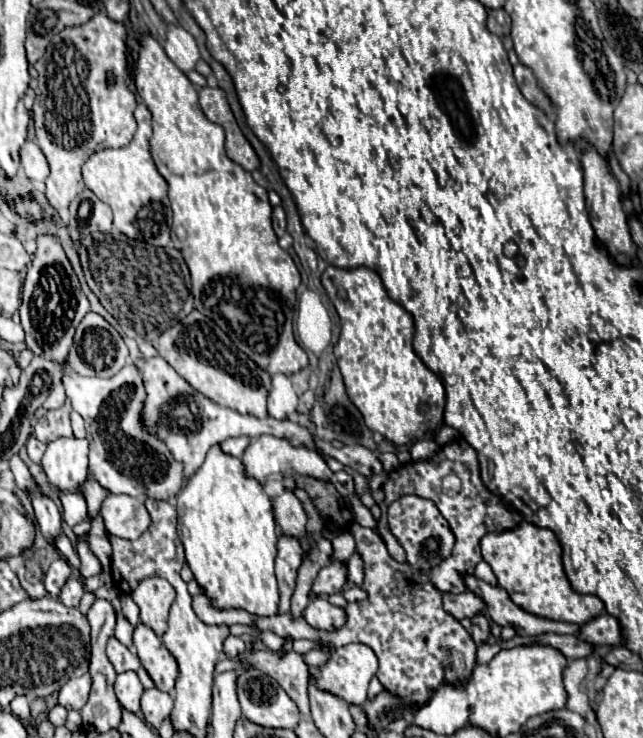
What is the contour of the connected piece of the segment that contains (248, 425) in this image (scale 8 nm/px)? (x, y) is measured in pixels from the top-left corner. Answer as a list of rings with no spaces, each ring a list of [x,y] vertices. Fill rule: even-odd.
[[[152,357],[148,361],[138,359],[134,363],[138,365],[138,369],[142,371],[142,377],[146,381],[148,399],[146,399],[144,413],[142,413],[144,421],[146,421],[146,429],[154,429],[154,433],[158,433],[158,437],[162,437],[166,441],[166,445],[170,445],[170,451],[174,453],[174,457],[178,457],[178,461],[184,463],[184,477],[190,477],[190,473],[194,473],[194,469],[198,469],[198,465],[202,465],[202,461],[212,445],[222,443],[228,437],[248,435],[248,437],[256,439],[266,433],[276,435],[276,437],[286,437],[294,445],[314,445],[320,453],[338,459],[340,463],[356,469],[358,473],[362,473],[366,477],[372,477],[382,471],[382,463],[380,463],[376,451],[370,451],[364,445],[348,445],[342,449],[334,449],[330,443],[320,441],[318,437],[314,437],[308,429],[300,427],[298,423],[276,421],[272,417],[258,419],[258,417],[242,415],[238,411],[232,411],[228,407],[222,407],[222,405],[210,401],[208,397],[198,393],[194,387],[190,387],[190,383],[184,381],[162,357]]]

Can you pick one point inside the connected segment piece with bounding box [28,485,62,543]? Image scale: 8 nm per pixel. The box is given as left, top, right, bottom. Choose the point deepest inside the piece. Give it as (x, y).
(49, 518)

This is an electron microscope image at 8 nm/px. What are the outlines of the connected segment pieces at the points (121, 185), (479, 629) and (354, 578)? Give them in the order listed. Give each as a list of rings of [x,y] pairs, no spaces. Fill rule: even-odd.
[[[138,103],[134,111],[134,119],[138,123],[138,129],[134,133],[134,139],[120,149],[102,149],[94,153],[84,165],[82,175],[84,183],[100,201],[106,201],[114,213],[114,227],[124,233],[130,239],[146,241],[156,247],[166,247],[170,243],[170,201],[166,195],[166,181],[164,177],[154,169],[154,161],[150,157],[148,139],[152,133],[150,127],[150,111],[144,103]]]
[[[476,615],[472,617],[472,629],[470,629],[470,635],[474,637],[476,645],[484,645],[490,637],[490,627],[488,627],[488,621],[484,615]]]
[[[354,553],[354,557],[348,559],[348,581],[354,585],[360,585],[364,579],[362,573],[362,559],[358,557],[358,553]]]

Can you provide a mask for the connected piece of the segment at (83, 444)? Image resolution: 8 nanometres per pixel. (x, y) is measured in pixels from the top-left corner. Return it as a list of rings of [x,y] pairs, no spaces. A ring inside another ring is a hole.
[[[58,437],[48,443],[48,449],[42,457],[42,469],[56,489],[78,493],[78,485],[84,485],[88,475],[88,439],[78,437]]]

